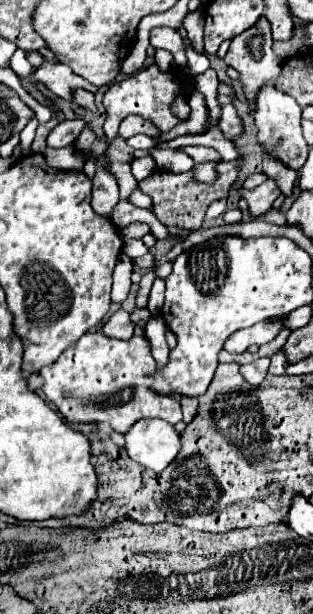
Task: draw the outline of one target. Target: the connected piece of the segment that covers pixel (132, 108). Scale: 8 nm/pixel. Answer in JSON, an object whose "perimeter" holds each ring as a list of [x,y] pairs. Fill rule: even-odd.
{"perimeter":[[[151,65],[147,69],[141,69],[139,73],[123,79],[121,83],[113,83],[105,97],[103,97],[103,105],[107,109],[107,121],[105,121],[105,135],[107,139],[115,139],[117,137],[117,129],[119,123],[127,117],[127,115],[139,115],[143,119],[149,119],[153,125],[157,125],[163,131],[173,129],[179,119],[171,113],[171,103],[177,95],[181,95],[183,91],[183,77],[179,75],[179,71],[169,71],[169,73],[161,73],[157,65]]]}

